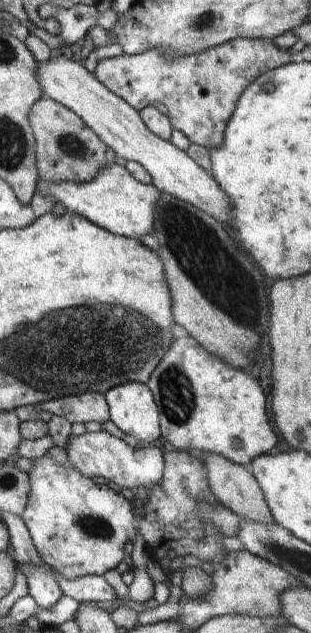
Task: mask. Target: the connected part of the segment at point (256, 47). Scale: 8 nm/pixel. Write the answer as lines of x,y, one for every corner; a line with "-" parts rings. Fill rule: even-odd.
235,38
181,57
170,58
163,50
151,48
137,55
102,59
92,74
138,112
155,101
163,103
175,130
184,133
191,144
211,150
224,142
228,121
245,88
262,73
291,63
289,49
279,48
273,40

